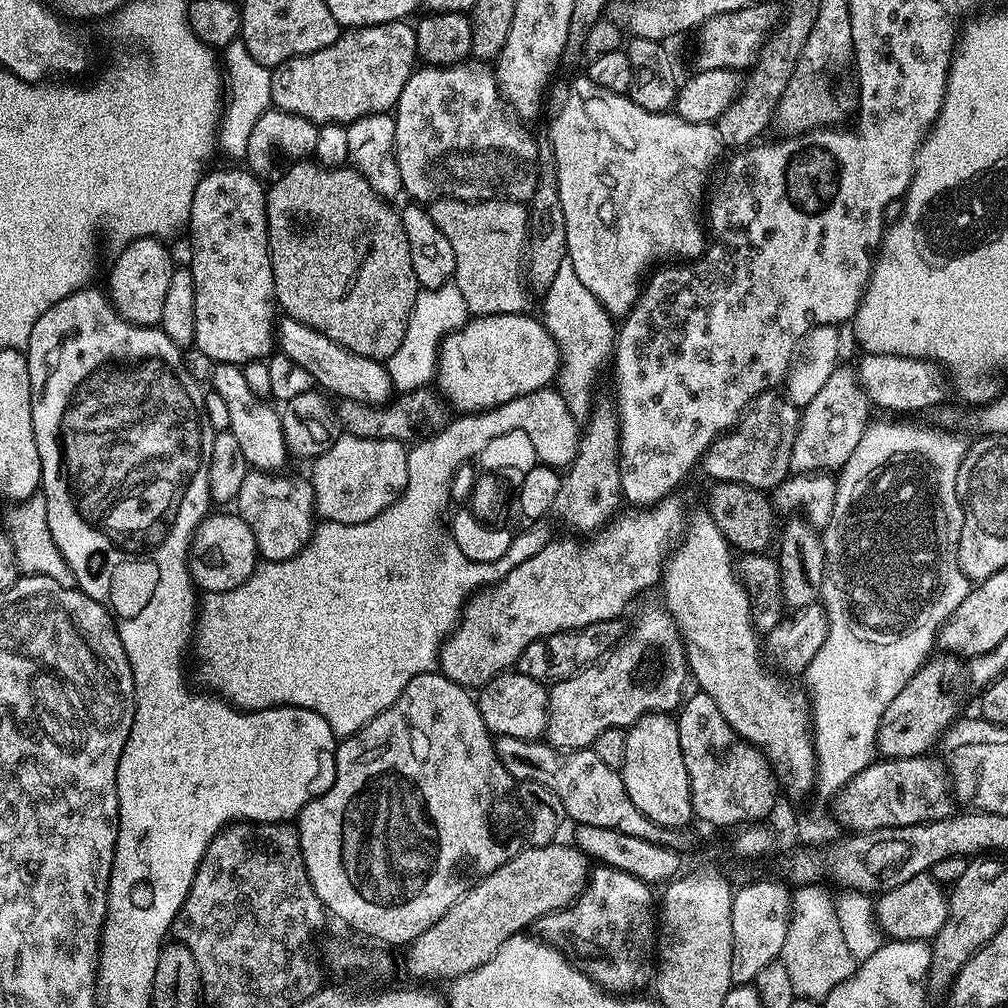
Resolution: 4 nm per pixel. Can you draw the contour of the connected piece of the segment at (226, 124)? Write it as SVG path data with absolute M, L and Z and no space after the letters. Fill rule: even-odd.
M241 40L232 41L222 52L222 70L224 73L224 103L216 131L217 147L230 158L246 158L246 149L250 142L250 133L258 118L271 107L272 95L270 82L271 69L255 62Z

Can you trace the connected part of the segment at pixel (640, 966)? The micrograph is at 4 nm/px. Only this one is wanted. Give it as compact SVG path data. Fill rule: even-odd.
M596 866L591 869L583 892L568 907L537 920L534 928L543 939L569 957L593 983L601 984L617 994L630 994L648 984L645 976L648 976L648 969L653 967L648 963L648 959L654 956L651 951L651 916L657 911L652 904L652 892L649 885L622 870Z

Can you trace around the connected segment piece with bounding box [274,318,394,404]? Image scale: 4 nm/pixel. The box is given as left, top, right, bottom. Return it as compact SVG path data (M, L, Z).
M284 318L281 321L281 324L279 321L274 328L274 340L279 351L286 358L298 362L298 366L310 370L313 381L325 393L340 400L365 400L367 404L388 403L394 389L389 380L388 369L381 361L362 358L362 354L354 354L338 346L338 342L326 338L321 332L302 322L291 318Z

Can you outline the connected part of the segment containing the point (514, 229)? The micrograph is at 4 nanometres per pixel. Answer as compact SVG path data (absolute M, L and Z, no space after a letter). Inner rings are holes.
M434 200L427 209L430 218L434 218L434 226L442 230L454 250L454 283L462 290L469 313L473 317L523 313L529 288L526 283L529 209L523 203L504 200Z

